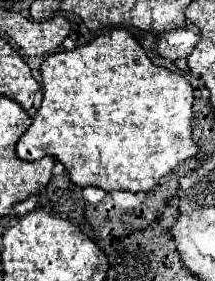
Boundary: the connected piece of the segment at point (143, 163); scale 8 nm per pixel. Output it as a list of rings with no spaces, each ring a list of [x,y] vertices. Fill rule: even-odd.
[[[111,28],[93,42],[45,56],[39,72],[43,102],[33,124],[17,142],[21,160],[33,162],[43,156],[55,156],[77,186],[97,186],[105,192],[149,192],[175,166],[197,154],[197,146],[191,140],[191,84],[183,74],[151,64],[145,50],[125,28]]]

